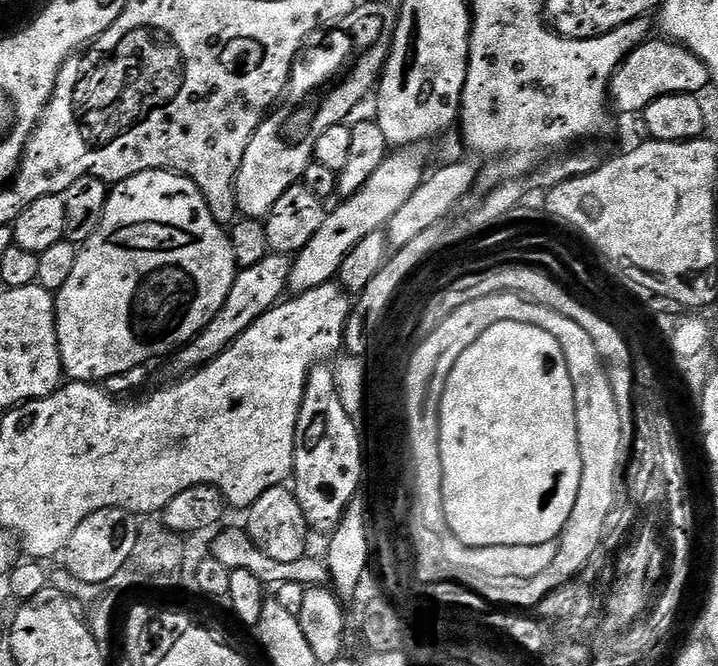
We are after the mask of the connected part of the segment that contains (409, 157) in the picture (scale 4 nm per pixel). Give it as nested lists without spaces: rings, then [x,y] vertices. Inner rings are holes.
[[[396,150],[388,155],[382,166],[370,174],[370,182],[366,182],[358,194],[341,199],[340,205],[325,215],[318,234],[314,234],[304,249],[296,253],[288,275],[287,291],[299,294],[333,283],[339,277],[346,254],[350,254],[350,250],[354,250],[354,246],[358,246],[366,234],[381,231],[390,222],[390,218],[394,218],[395,211],[409,200],[410,194],[418,190],[425,175],[424,160],[416,150]]]

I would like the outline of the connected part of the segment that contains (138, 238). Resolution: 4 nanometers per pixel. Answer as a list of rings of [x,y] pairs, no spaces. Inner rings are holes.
[[[150,170],[142,174],[134,174],[120,181],[119,184],[111,185],[102,226],[98,226],[98,230],[94,230],[94,234],[88,239],[87,245],[77,251],[70,279],[66,282],[66,286],[62,286],[60,292],[55,293],[56,329],[64,376],[72,382],[105,382],[104,380],[110,379],[111,376],[132,372],[135,368],[158,359],[159,356],[167,357],[183,348],[185,344],[192,343],[198,333],[218,314],[218,310],[222,310],[222,302],[226,302],[226,294],[230,294],[230,286],[234,286],[237,271],[231,235],[226,231],[225,225],[212,217],[212,211],[202,190],[198,190],[198,186],[188,176],[182,175],[181,172]]]

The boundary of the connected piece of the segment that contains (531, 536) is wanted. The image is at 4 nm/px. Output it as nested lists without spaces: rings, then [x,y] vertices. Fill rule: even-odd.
[[[498,322],[498,326],[490,326],[462,358],[458,358],[458,366],[450,370],[450,378],[446,382],[446,390],[442,394],[440,403],[440,449],[442,450],[442,502],[444,503],[445,518],[448,523],[451,535],[454,535],[466,547],[484,548],[484,547],[502,547],[502,546],[534,546],[535,544],[553,543],[563,532],[570,514],[574,510],[574,502],[578,498],[578,482],[582,482],[582,458],[578,454],[578,430],[574,422],[574,386],[570,382],[570,370],[566,370],[566,358],[562,358],[562,346],[554,342],[551,334],[546,334],[546,330],[538,330],[538,326],[526,326],[526,322]]]

